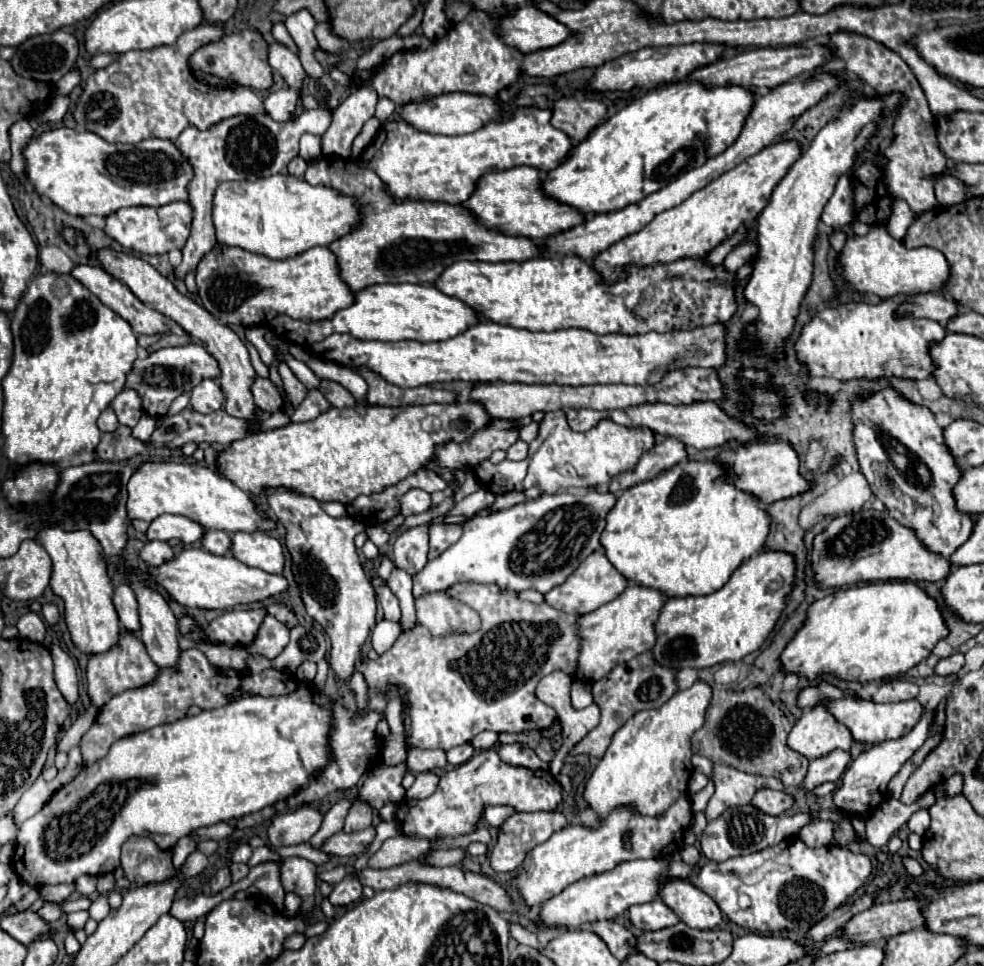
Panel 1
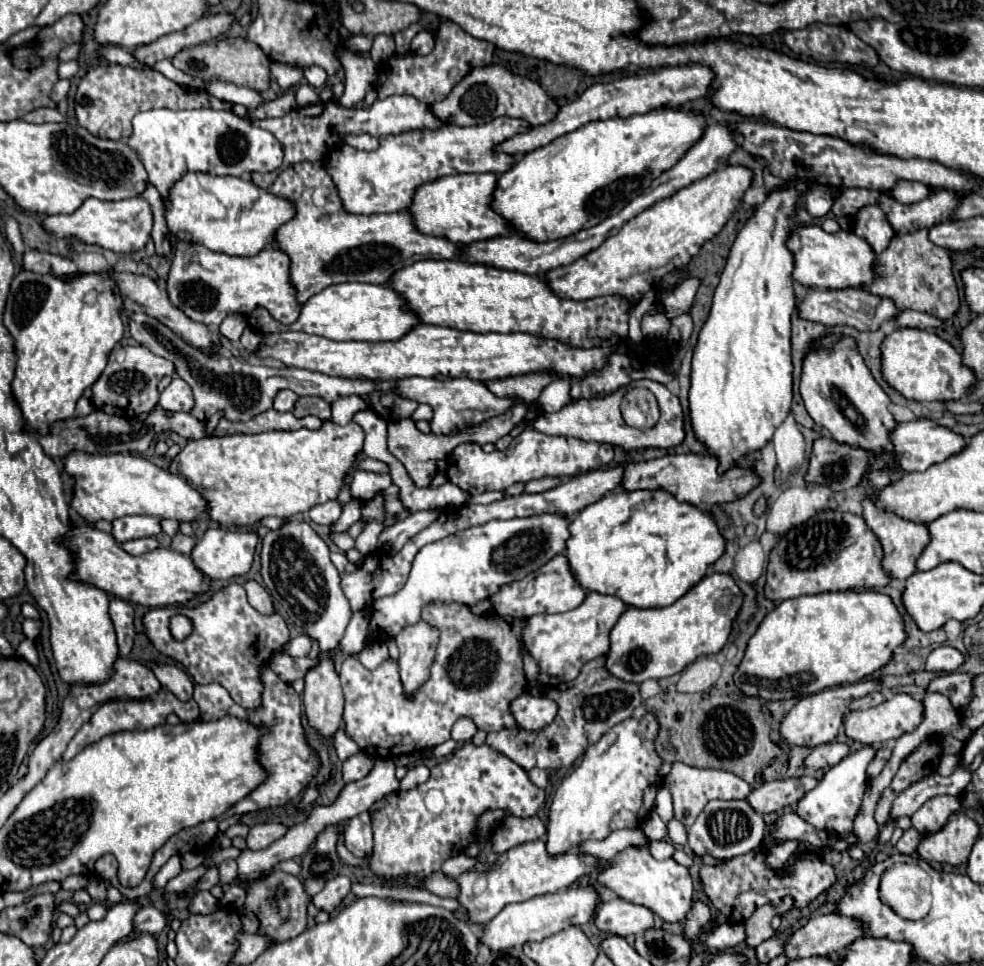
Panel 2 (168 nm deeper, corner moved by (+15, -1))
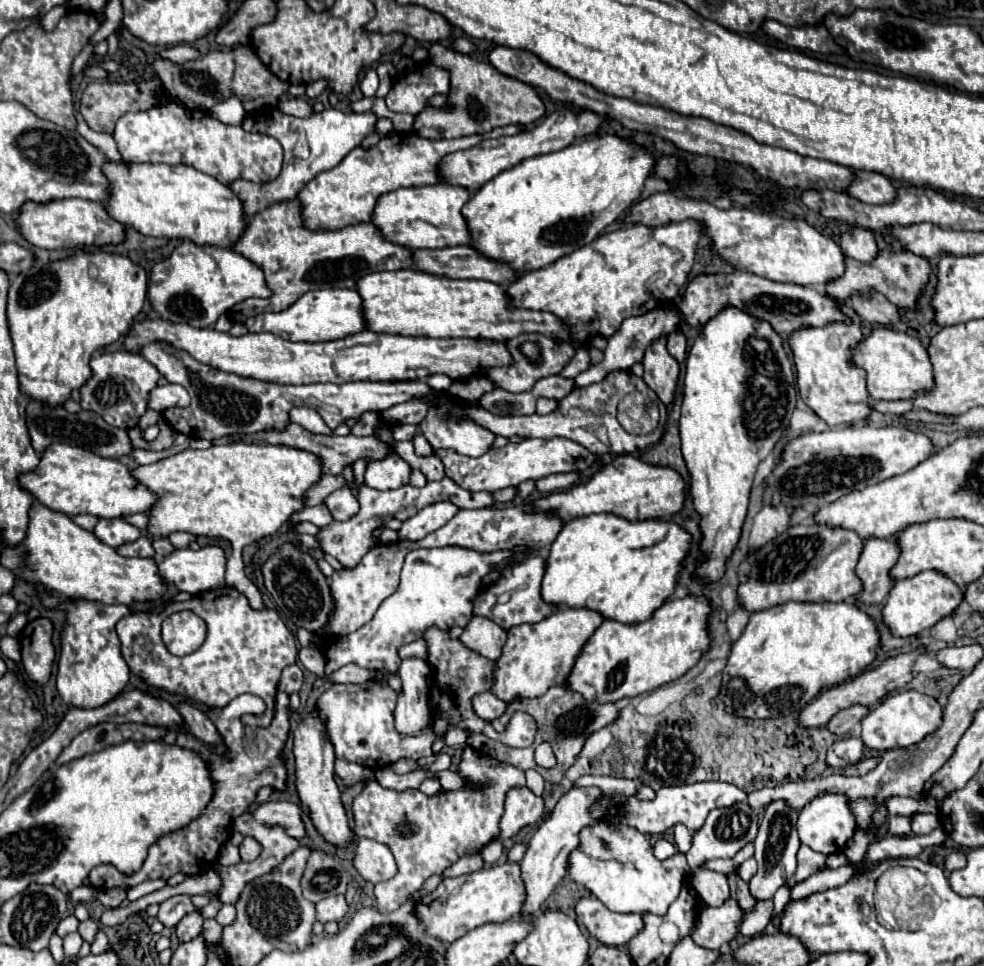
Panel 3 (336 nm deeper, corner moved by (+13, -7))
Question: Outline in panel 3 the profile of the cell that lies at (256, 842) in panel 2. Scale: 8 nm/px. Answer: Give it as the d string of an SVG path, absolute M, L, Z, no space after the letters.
M244 837L242 845L240 845L240 855L242 855L242 861L254 861L260 853L262 853L262 845L260 845L256 839Z

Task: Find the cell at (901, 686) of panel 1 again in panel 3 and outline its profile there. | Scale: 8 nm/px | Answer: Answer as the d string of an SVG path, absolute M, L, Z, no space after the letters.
M856 705L856 707L850 707L846 711L840 711L838 715L832 717L830 725L828 725L828 731L836 733L836 735L844 735L848 733L856 723L860 723L862 717L866 717L870 713L870 707L864 707L864 705Z

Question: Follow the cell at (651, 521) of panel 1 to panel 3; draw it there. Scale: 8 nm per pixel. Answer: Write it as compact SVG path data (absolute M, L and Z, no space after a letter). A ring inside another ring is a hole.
M596 513L566 521L556 541L552 543L550 557L546 561L546 573L542 579L542 597L554 605L570 605L570 607L586 607L602 613L608 619L620 623L642 623L654 615L662 603L674 593L678 575L684 567L684 561L692 549L692 535L674 521L664 519L644 519L644 521L628 521L614 513ZM634 535L652 535L648 547L642 541L642 547L634 545Z

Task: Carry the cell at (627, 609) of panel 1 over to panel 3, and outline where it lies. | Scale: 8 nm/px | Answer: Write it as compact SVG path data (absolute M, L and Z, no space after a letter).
M558 607L558 611L540 623L524 623L508 629L508 641L502 657L496 661L492 693L502 701L512 703L516 699L544 695L550 687L564 685L566 675L570 675L570 667L574 667L574 659L578 659L582 647L586 645L586 639L590 639L602 623L604 617L598 611Z

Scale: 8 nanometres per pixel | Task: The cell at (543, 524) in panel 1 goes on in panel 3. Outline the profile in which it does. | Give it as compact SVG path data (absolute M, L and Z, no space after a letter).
M434 547L434 549L414 549L406 555L402 577L400 577L400 587L396 589L394 595L390 595L376 611L370 623L362 625L358 631L344 635L336 641L332 641L324 653L326 657L326 675L332 675L340 667L348 663L356 663L358 667L366 667L372 671L396 671L400 665L400 659L396 657L396 651L400 645L412 643L422 639L422 633L426 627L438 625L440 629L450 629L454 625L464 627L472 619L472 609L474 609L474 599L478 597L478 587L482 587L482 579L490 575L490 571L502 573L506 567L514 567L520 563L522 557L526 557L526 547L518 547L514 555L506 555L506 551L490 551L482 555L482 551L470 551L468 547Z

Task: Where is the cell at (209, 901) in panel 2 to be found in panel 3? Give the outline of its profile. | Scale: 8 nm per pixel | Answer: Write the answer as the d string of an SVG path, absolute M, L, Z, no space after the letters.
M192 911L176 925L176 935L180 941L190 941L202 933L202 925L204 925L204 915L200 911Z

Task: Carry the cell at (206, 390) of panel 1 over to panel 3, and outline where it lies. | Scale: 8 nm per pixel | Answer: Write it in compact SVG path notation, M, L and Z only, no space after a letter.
M164 385L156 387L150 391L150 401L148 407L154 411L166 411L170 407L188 407L190 405L190 395L182 385Z

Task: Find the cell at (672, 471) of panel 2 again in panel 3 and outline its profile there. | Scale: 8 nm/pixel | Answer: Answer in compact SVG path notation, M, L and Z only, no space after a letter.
M620 455L606 467L602 467L588 483L578 485L566 493L552 493L544 499L536 499L534 507L558 513L564 521L572 517L584 517L590 513L616 513L630 521L638 519L670 519L684 509L686 481L672 467L660 467L640 461L634 455Z

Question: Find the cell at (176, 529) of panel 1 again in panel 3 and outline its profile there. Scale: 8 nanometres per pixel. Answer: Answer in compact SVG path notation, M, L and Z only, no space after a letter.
M100 519L96 529L94 529L94 535L98 539L102 539L106 545L116 549L116 547L120 547L124 543L130 543L130 541L138 539L140 529L130 525L124 519Z

